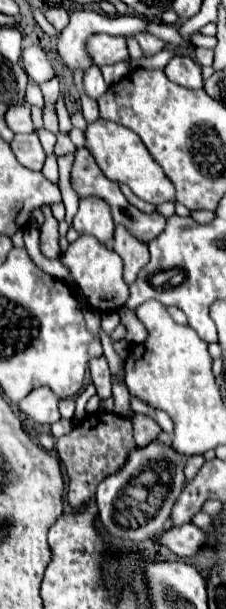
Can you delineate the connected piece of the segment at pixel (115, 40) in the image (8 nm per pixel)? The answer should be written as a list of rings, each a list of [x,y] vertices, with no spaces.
[[[96,34],[88,38],[88,56],[92,56],[92,62],[96,66],[104,64],[116,64],[120,60],[128,58],[126,40],[122,36],[108,36],[108,34]]]

